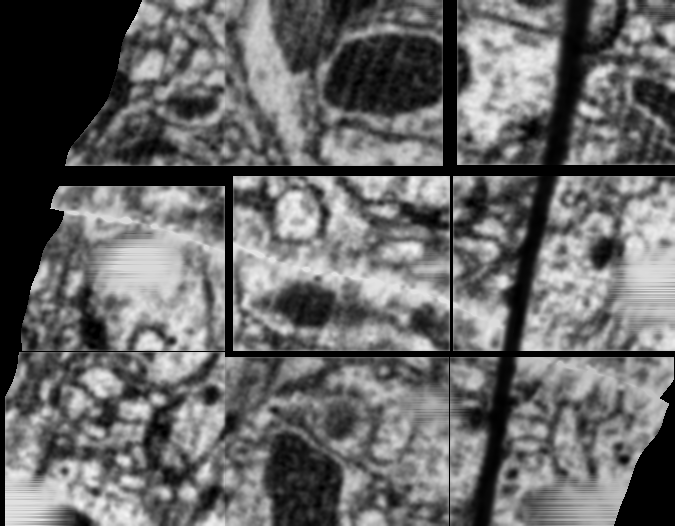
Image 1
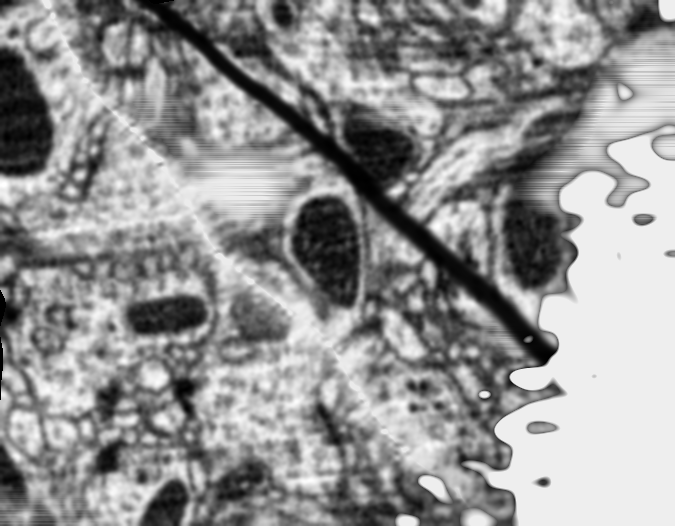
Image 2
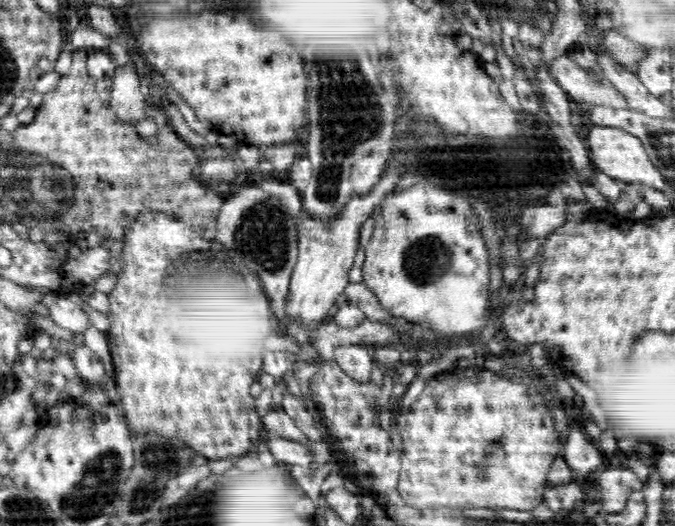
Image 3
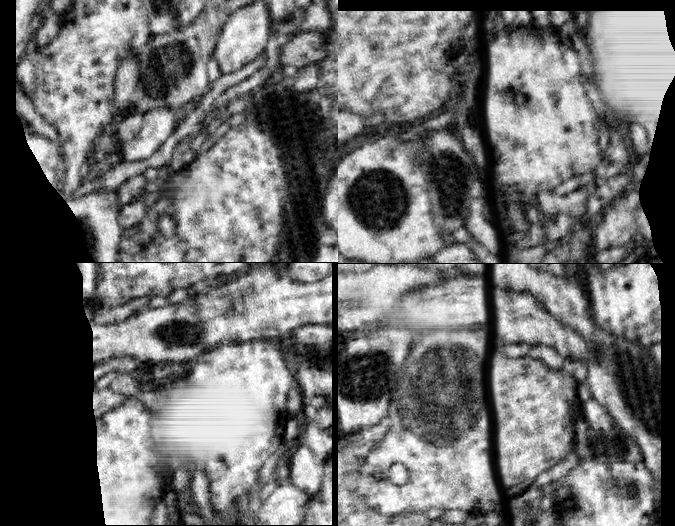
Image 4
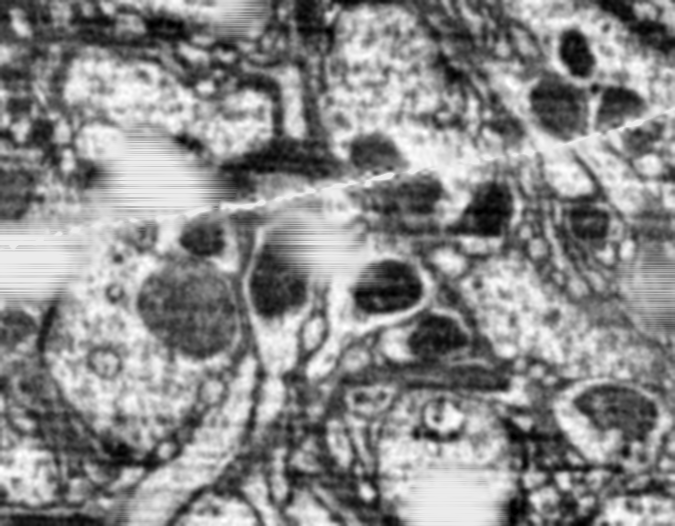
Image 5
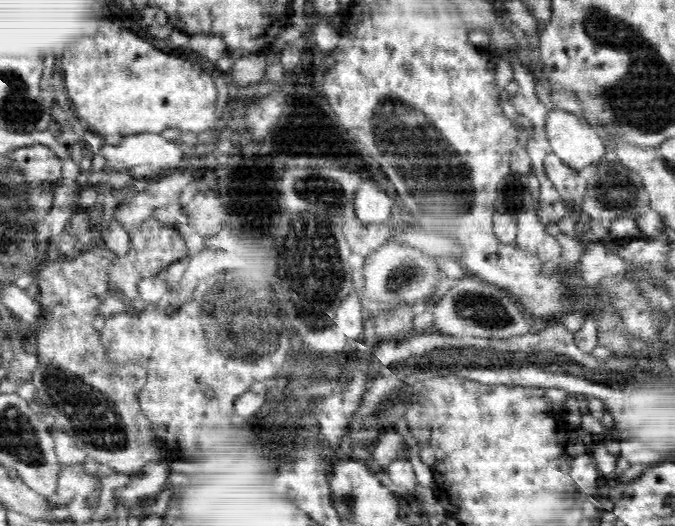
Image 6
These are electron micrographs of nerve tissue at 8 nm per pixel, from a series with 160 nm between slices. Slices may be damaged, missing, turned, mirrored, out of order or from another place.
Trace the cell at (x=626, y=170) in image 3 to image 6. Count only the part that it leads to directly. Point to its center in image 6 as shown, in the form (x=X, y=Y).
(x=577, y=144)

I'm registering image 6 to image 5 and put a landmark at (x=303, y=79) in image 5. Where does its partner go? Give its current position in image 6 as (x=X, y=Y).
(x=331, y=59)

